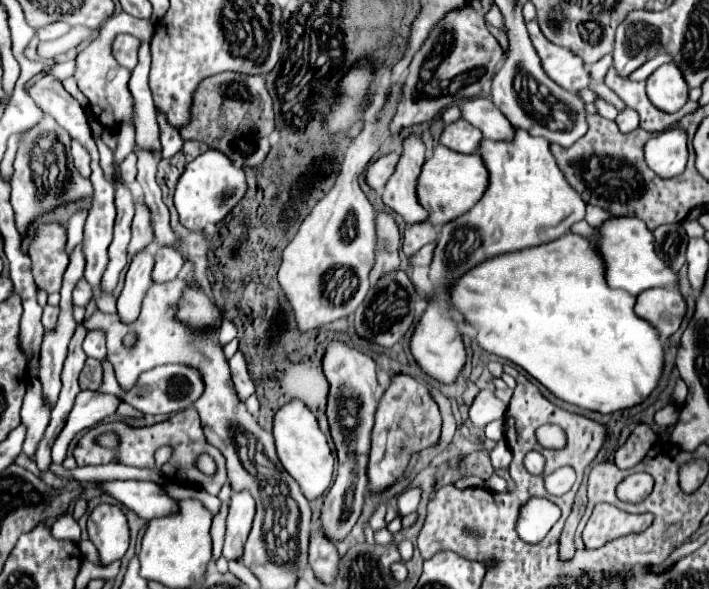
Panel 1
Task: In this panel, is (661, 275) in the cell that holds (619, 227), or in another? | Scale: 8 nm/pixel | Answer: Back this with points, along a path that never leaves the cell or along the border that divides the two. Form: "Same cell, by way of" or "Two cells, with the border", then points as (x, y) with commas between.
Same cell, by way of (642, 261), (656, 277)

